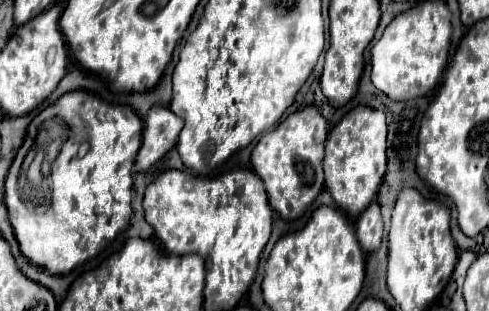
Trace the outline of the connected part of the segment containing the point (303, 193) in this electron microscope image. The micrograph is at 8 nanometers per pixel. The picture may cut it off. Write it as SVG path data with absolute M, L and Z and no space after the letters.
M310 106L298 114L290 114L278 128L266 132L252 150L252 168L262 178L270 206L284 218L296 220L316 200L324 188L324 142L328 136L328 124L320 112Z

